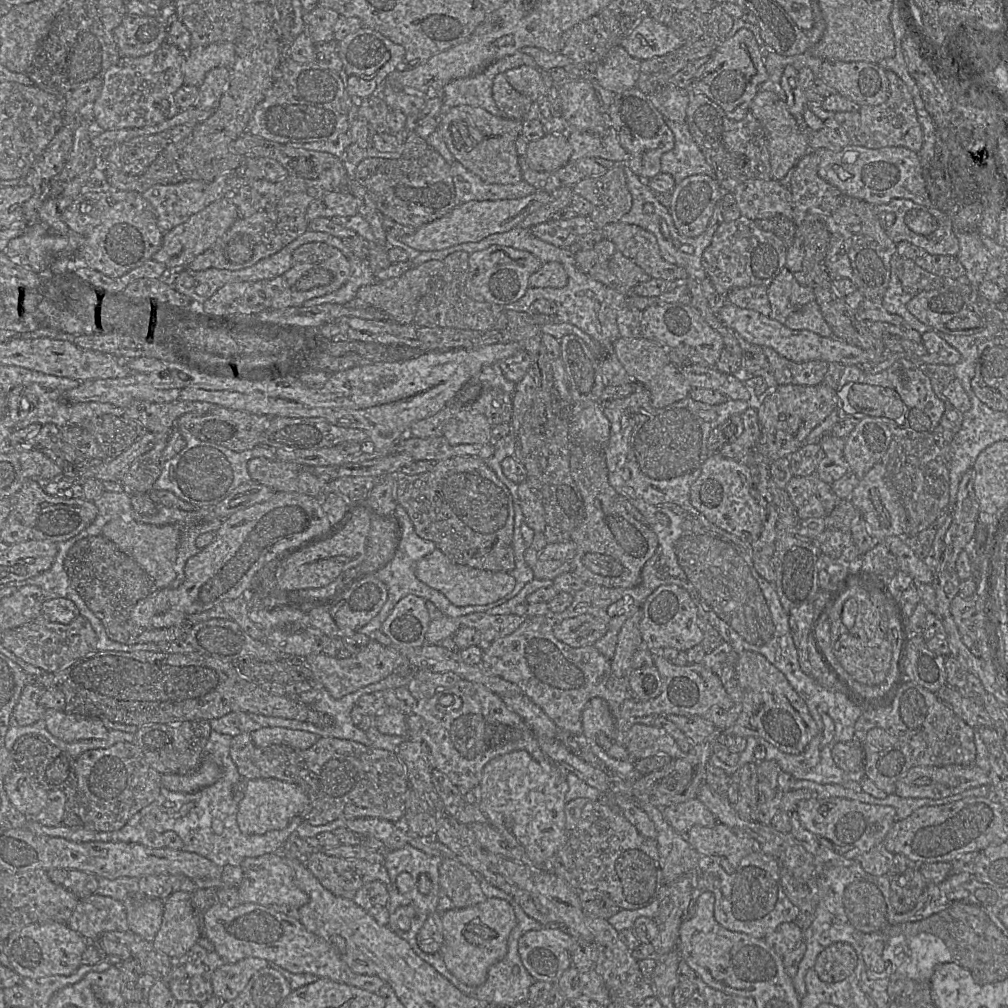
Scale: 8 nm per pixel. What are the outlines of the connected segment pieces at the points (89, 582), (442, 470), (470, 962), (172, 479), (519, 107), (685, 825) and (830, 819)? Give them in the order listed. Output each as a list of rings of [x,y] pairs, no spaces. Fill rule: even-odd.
[[[102,534],[84,538],[74,544],[66,555],[64,568],[72,586],[102,622],[108,637],[115,642],[134,645],[185,640],[194,625],[188,618],[171,627],[160,629],[145,629],[134,624],[130,618],[133,607],[139,600],[155,593],[159,588],[133,558],[120,551]]]
[[[458,456],[437,461],[421,474],[395,477],[396,500],[408,513],[418,536],[434,542],[459,565],[505,573],[515,568],[512,496],[485,460]]]
[[[505,900],[486,901],[462,909],[452,909],[442,915],[443,945],[440,954],[447,969],[467,986],[485,983],[489,968],[507,954],[508,937],[517,924],[513,907]]]
[[[182,429],[186,447],[170,460],[162,463],[161,474],[153,489],[168,490],[196,508],[214,506],[239,485],[251,480],[247,464],[256,457],[275,459],[274,448],[258,445],[252,449],[235,452],[212,442],[202,441],[189,431]]]
[[[500,73],[494,78],[492,91],[494,101],[502,112],[502,117],[523,121],[533,102],[515,90],[504,73]]]
[[[693,798],[662,809],[665,819],[680,834],[686,836],[694,825],[714,826],[714,814],[698,799]]]
[[[846,798],[802,800],[795,812],[802,825],[814,834],[820,845],[848,859],[858,859],[875,846],[883,844],[886,835],[896,822],[896,809],[892,806],[862,803]]]

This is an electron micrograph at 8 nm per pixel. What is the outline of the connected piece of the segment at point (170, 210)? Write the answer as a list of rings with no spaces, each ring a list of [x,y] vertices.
[[[225,172],[211,182],[190,180],[174,184],[156,184],[144,191],[142,195],[154,210],[158,227],[163,232],[167,232],[185,222],[190,216],[199,212],[210,203],[223,198],[224,188],[228,179],[237,172]]]

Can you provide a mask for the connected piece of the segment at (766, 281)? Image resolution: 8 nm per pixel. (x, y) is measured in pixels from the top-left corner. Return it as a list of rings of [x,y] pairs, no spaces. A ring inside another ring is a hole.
[[[741,215],[732,222],[723,222],[717,228],[710,245],[702,254],[701,263],[706,277],[710,279],[717,292],[726,297],[727,293],[733,288],[768,287],[785,266],[786,251],[787,247],[778,236],[772,232],[762,230],[756,221]]]

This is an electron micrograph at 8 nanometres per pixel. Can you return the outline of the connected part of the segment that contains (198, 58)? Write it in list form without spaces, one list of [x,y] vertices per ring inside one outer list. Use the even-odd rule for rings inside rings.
[[[228,41],[191,48],[182,64],[184,85],[199,87],[213,68],[230,68],[235,61],[235,55],[235,43]]]

